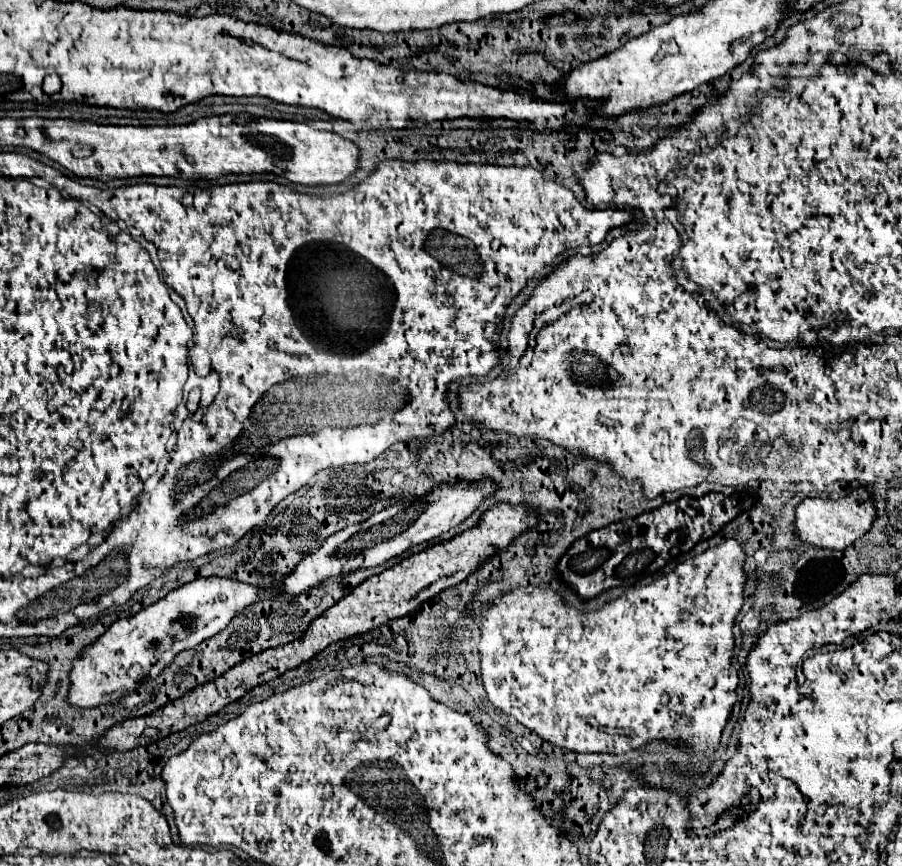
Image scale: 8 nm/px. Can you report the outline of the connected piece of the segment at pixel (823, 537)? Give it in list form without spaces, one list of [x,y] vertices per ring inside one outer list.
[[[868,487],[854,489],[854,493],[838,501],[804,499],[796,509],[796,535],[802,541],[812,543],[816,547],[842,551],[848,545],[852,545],[856,539],[860,539],[872,527],[874,517],[876,517],[876,507],[874,507],[874,499]]]

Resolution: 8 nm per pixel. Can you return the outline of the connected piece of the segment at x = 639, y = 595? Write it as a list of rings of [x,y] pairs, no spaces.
[[[726,539],[722,545],[710,547],[704,553],[698,553],[692,559],[682,561],[668,575],[652,581],[650,585],[626,591],[624,595],[606,603],[602,609],[594,613],[582,613],[578,609],[572,609],[552,589],[538,589],[530,585],[530,587],[514,587],[512,591],[502,593],[488,605],[488,609],[482,613],[482,619],[480,619],[480,631],[482,631],[480,643],[478,643],[480,669],[482,669],[482,683],[488,693],[490,703],[498,707],[500,711],[504,711],[506,715],[518,719],[518,723],[534,731],[542,741],[548,741],[556,747],[562,747],[574,753],[628,753],[656,739],[664,739],[672,745],[686,747],[688,751],[698,753],[698,755],[714,753],[720,745],[722,729],[728,723],[732,715],[732,707],[738,699],[736,695],[738,671],[732,667],[730,659],[734,655],[732,627],[744,603],[744,585],[746,585],[744,561],[746,561],[746,551],[742,547],[742,541]]]

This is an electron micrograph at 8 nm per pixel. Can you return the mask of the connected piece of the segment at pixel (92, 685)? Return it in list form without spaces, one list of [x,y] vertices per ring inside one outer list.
[[[222,577],[196,579],[180,589],[170,591],[158,603],[152,603],[132,617],[116,621],[94,645],[84,649],[82,657],[74,661],[70,671],[72,685],[68,703],[80,709],[90,709],[118,701],[136,687],[136,683],[128,677],[128,669],[132,665],[148,665],[148,677],[160,675],[180,651],[196,647],[204,639],[228,627],[230,619],[238,611],[254,605],[254,601],[258,601],[256,587],[234,583],[232,579]]]

